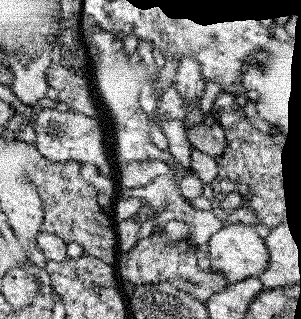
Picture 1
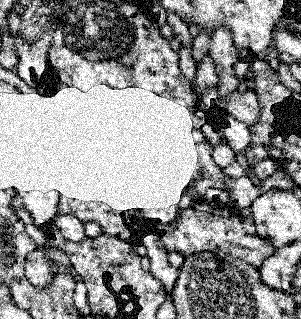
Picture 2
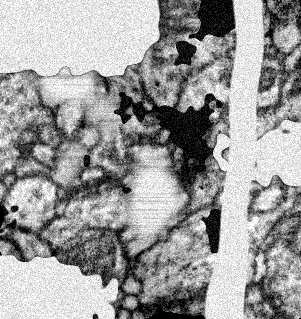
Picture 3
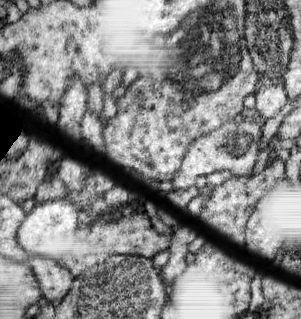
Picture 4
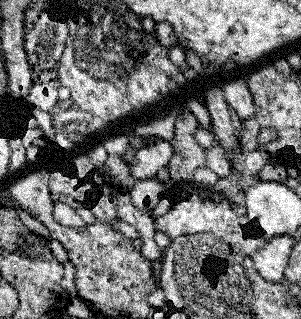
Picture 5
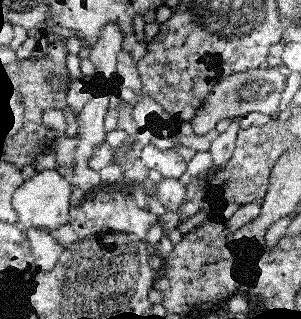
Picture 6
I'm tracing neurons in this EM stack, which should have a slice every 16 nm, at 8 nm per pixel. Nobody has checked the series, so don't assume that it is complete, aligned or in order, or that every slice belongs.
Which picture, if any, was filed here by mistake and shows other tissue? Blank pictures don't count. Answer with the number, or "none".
none

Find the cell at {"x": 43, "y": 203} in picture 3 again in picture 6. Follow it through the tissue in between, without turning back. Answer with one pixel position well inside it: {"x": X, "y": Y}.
{"x": 43, "y": 204}

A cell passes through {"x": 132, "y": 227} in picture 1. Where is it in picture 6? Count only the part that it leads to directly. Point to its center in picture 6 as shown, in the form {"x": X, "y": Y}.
{"x": 171, "y": 193}

